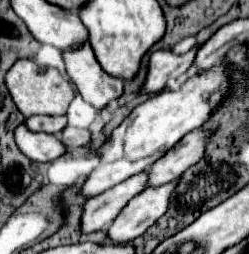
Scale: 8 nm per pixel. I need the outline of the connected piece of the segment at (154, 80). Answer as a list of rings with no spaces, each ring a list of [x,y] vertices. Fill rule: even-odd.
[[[200,45],[192,47],[188,53],[182,53],[182,55],[176,55],[170,49],[154,51],[150,55],[150,69],[148,69],[148,77],[146,77],[146,85],[144,85],[142,93],[158,93],[166,87],[168,79],[176,79],[176,77],[188,73],[194,67],[198,49],[200,49]]]

